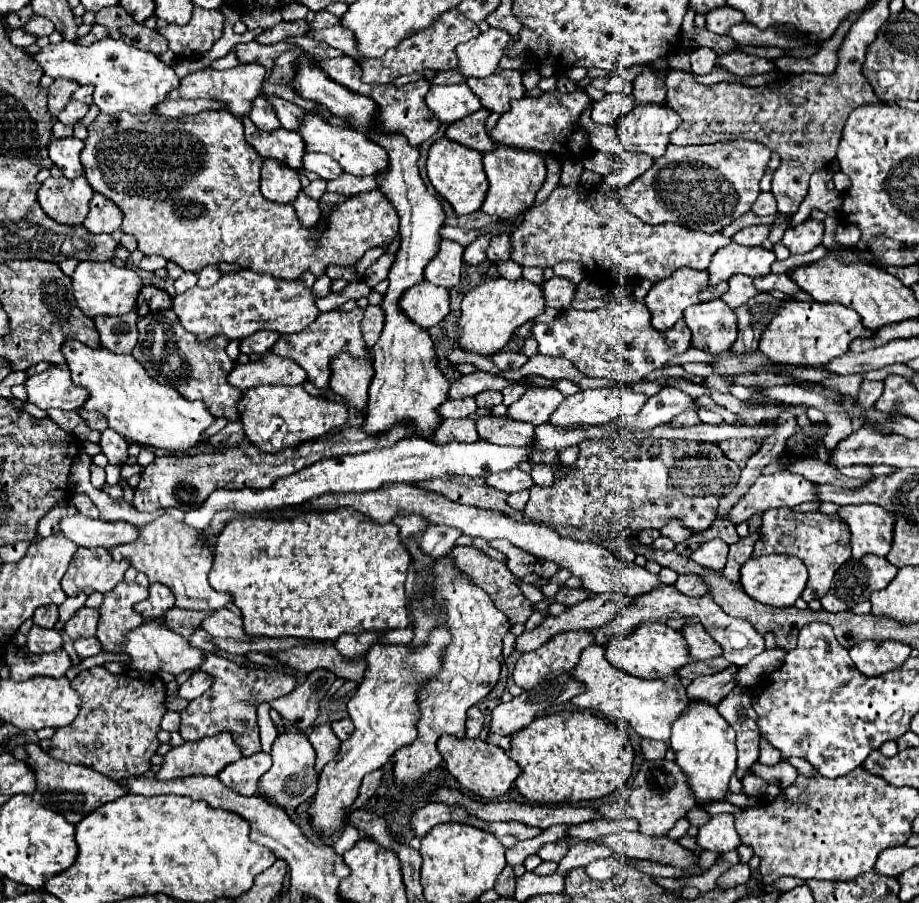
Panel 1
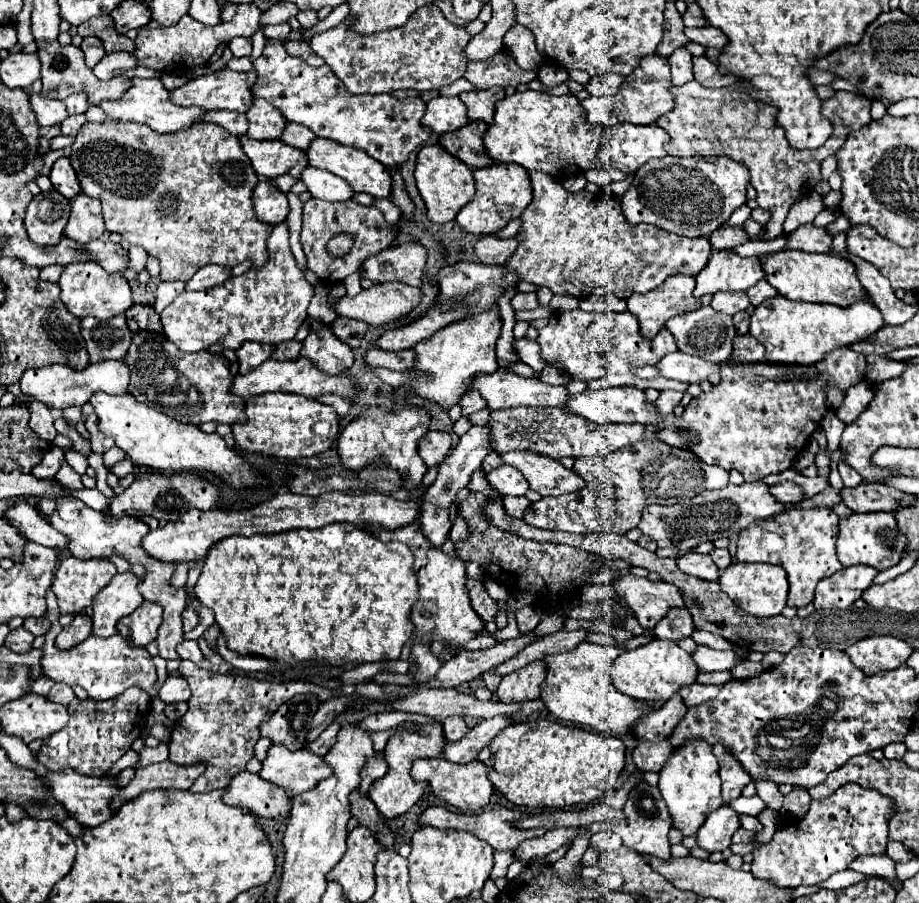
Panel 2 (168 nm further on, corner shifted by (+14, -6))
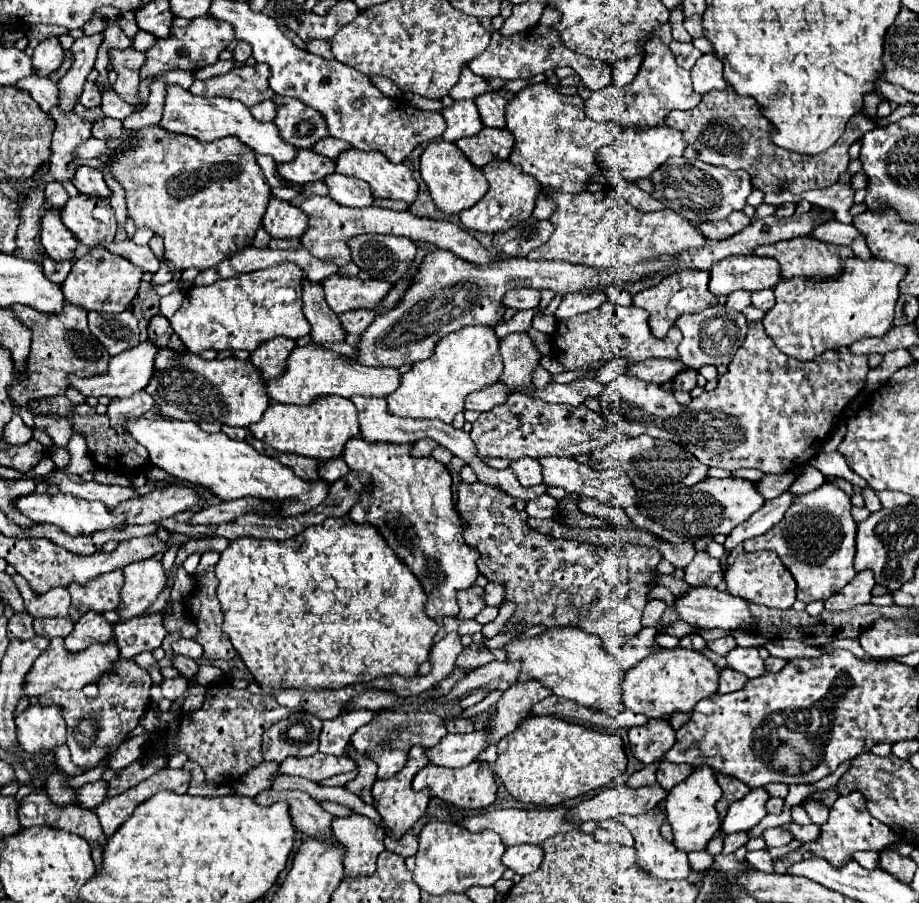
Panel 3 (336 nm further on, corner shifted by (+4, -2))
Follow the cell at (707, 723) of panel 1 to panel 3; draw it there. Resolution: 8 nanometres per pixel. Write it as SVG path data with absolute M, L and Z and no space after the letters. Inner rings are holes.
M696 767L690 779L682 781L678 787L674 787L666 797L666 821L672 827L674 833L674 847L684 853L702 851L706 849L708 841L718 833L720 819L716 813L716 803L722 797L722 789L716 783L716 775L708 767Z

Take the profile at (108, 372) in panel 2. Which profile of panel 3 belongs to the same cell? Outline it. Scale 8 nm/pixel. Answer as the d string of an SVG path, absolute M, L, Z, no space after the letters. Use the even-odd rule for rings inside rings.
M146 341L146 343L140 343L128 351L122 351L118 353L116 357L110 359L110 367L108 367L108 373L106 375L96 375L96 377L88 377L88 379L78 379L74 375L70 375L70 385L78 391L82 391L86 397L94 395L94 397L100 397L100 395L108 395L108 397L130 397L132 393L144 389L152 375L154 375L154 357L156 357L156 351L158 347L154 347L154 343Z

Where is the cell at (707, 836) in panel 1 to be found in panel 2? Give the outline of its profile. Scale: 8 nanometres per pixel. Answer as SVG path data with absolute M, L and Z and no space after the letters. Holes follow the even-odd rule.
M722 805L712 815L708 815L708 819L704 821L704 827L698 829L696 833L698 847L710 853L724 851L730 847L730 837L738 827L740 827L738 813L732 811L728 805Z

